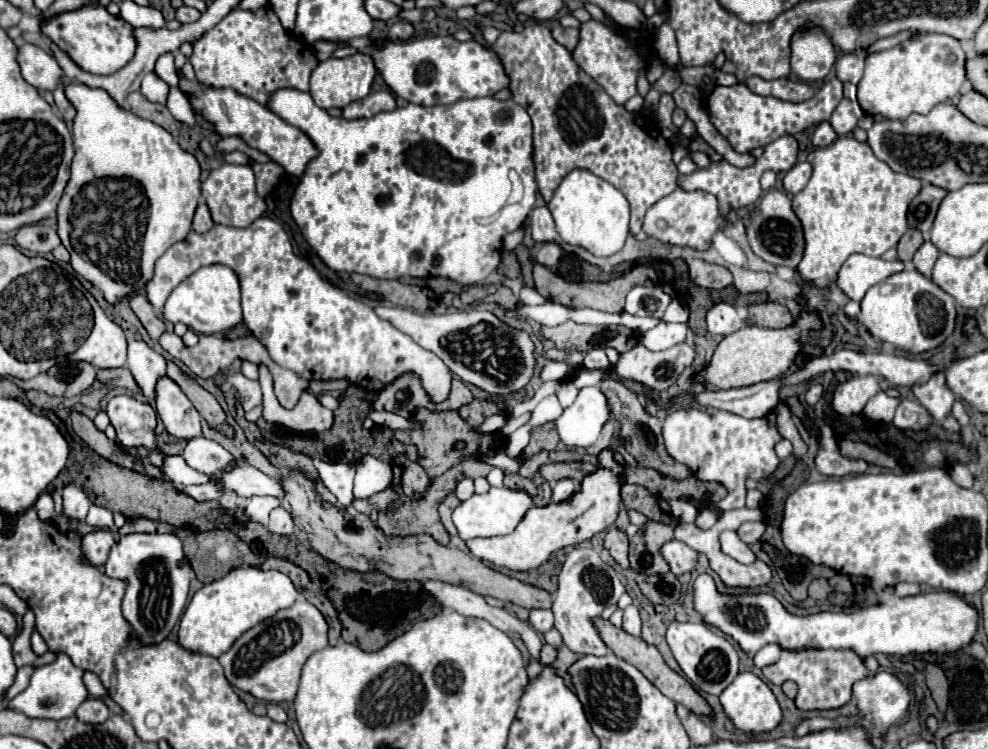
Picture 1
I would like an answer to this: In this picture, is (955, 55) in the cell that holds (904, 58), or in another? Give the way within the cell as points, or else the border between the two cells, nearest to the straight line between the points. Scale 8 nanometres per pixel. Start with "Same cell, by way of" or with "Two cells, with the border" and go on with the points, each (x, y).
Same cell, by way of (929, 64)

